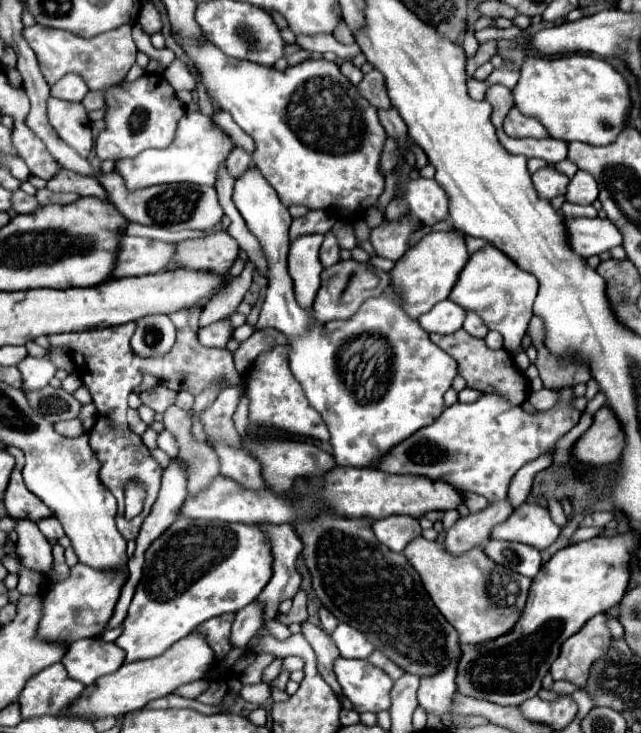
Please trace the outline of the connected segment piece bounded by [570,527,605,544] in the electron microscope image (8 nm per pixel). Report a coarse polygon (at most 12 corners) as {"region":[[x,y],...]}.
{"region":[[604,527],[579,528],[570,544],[590,540],[604,531]]}

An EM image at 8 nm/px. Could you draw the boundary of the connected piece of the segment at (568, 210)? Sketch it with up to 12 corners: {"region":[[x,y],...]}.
{"region":[[562,205],[562,213],[568,219],[596,217],[592,205]]}

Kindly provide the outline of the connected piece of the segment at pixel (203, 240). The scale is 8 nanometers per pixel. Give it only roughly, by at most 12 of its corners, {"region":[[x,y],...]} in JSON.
{"region":[[226,233],[174,243],[172,261],[192,271],[226,275],[238,243]]}

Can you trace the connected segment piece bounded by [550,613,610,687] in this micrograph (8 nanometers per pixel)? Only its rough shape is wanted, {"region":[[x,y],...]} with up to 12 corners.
{"region":[[606,613],[562,643],[550,673],[586,687],[594,661],[610,649]]}

